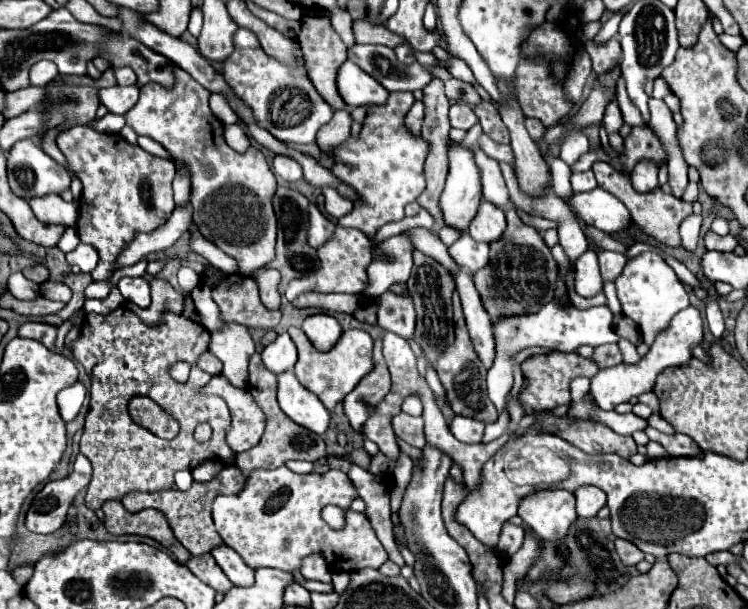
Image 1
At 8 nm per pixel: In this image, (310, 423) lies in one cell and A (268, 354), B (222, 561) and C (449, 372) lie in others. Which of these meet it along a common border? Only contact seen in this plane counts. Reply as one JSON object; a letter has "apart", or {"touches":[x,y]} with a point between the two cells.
{"A":{"touches":[284,370]},"B":"apart","C":"apart"}

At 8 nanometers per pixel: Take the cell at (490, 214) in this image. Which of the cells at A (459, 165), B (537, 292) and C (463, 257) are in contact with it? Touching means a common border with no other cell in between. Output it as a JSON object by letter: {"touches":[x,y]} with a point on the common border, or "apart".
{"A":{"touches":[474,216]},"B":{"touches":[504,230]},"C":{"touches":[475,239]}}

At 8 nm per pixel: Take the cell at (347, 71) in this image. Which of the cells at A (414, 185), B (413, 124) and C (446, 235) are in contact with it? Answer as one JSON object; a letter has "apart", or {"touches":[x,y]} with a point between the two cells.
{"A":{"touches":[379,105]},"B":"apart","C":"apart"}

